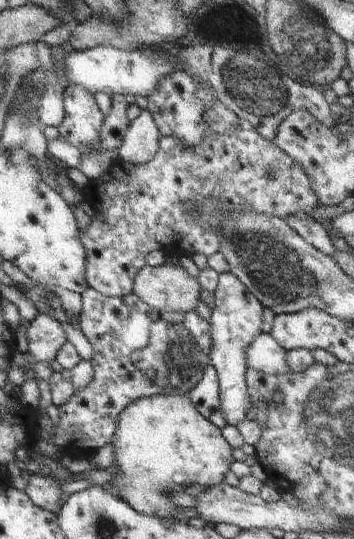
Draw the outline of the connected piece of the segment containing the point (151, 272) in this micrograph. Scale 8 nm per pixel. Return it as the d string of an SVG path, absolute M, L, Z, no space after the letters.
M169 254L166 263L157 267L150 265L144 267L135 276L135 282L132 283L132 293L158 312L194 312L198 302L200 302L198 298L200 284L198 284L196 278L188 275L186 270L182 268L178 257Z

